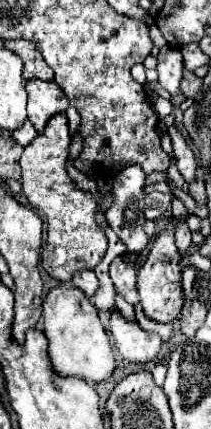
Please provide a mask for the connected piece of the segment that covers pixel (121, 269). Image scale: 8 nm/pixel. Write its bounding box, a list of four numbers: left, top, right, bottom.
[111,254,139,304]

